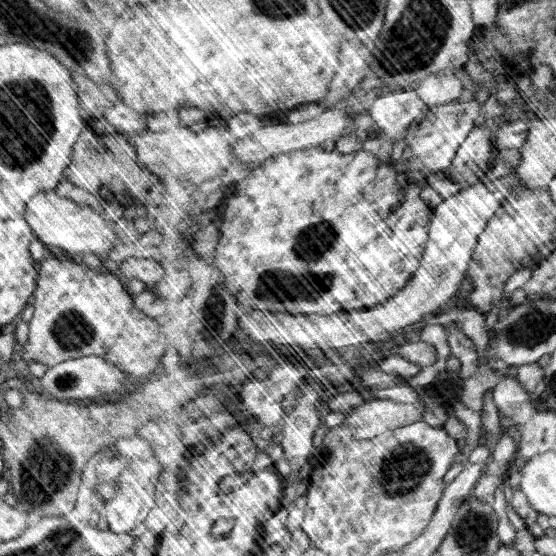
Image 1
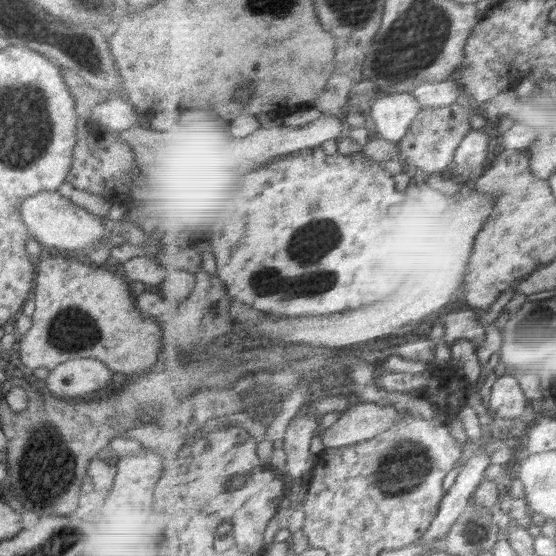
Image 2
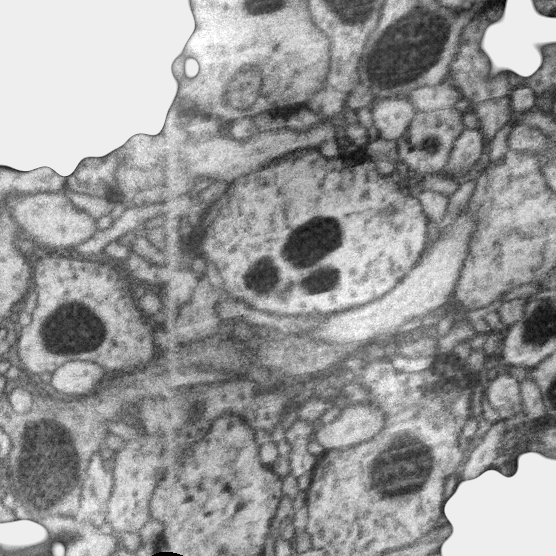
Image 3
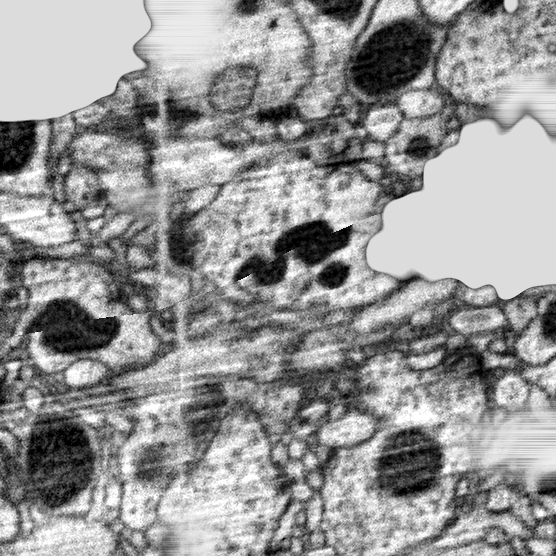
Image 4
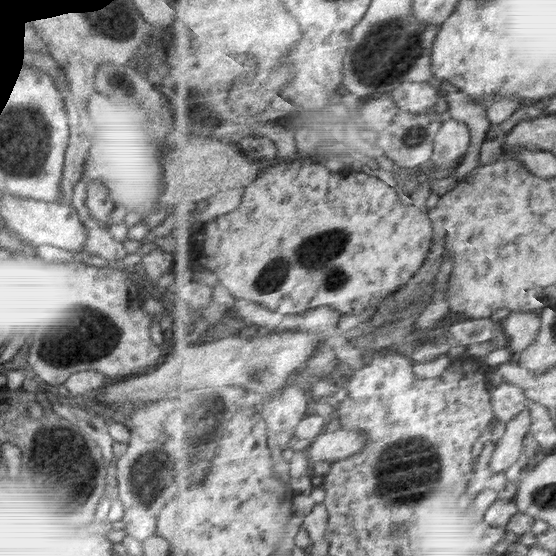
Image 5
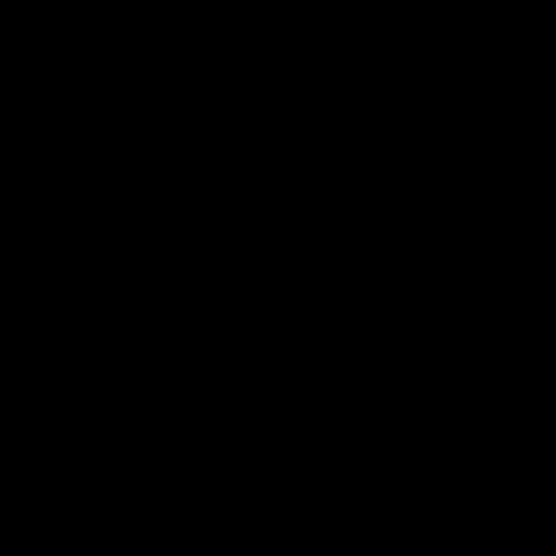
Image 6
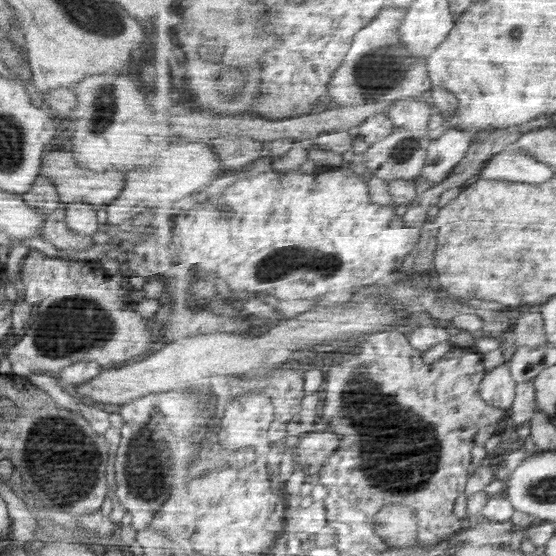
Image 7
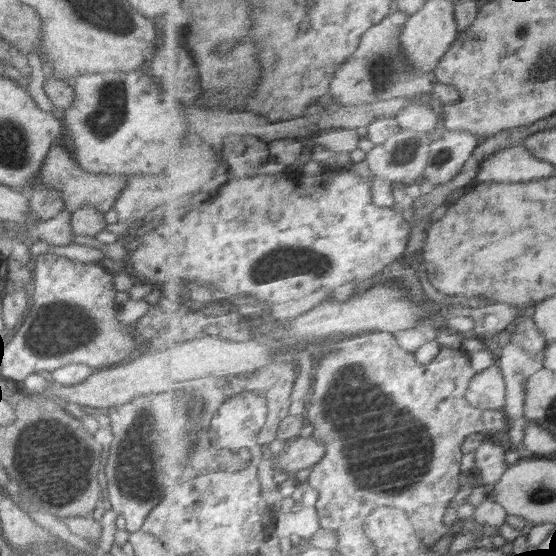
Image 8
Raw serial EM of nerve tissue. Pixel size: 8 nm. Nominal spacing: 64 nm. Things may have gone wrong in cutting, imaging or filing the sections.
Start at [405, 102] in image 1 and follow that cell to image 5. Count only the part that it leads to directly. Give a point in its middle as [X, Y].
[379, 114]

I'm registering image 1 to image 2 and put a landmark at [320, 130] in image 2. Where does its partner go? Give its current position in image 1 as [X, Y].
[320, 130]

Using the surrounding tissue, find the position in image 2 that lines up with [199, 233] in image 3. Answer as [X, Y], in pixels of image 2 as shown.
[199, 233]

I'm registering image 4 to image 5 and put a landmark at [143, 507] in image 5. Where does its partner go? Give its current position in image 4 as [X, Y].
[142, 497]

